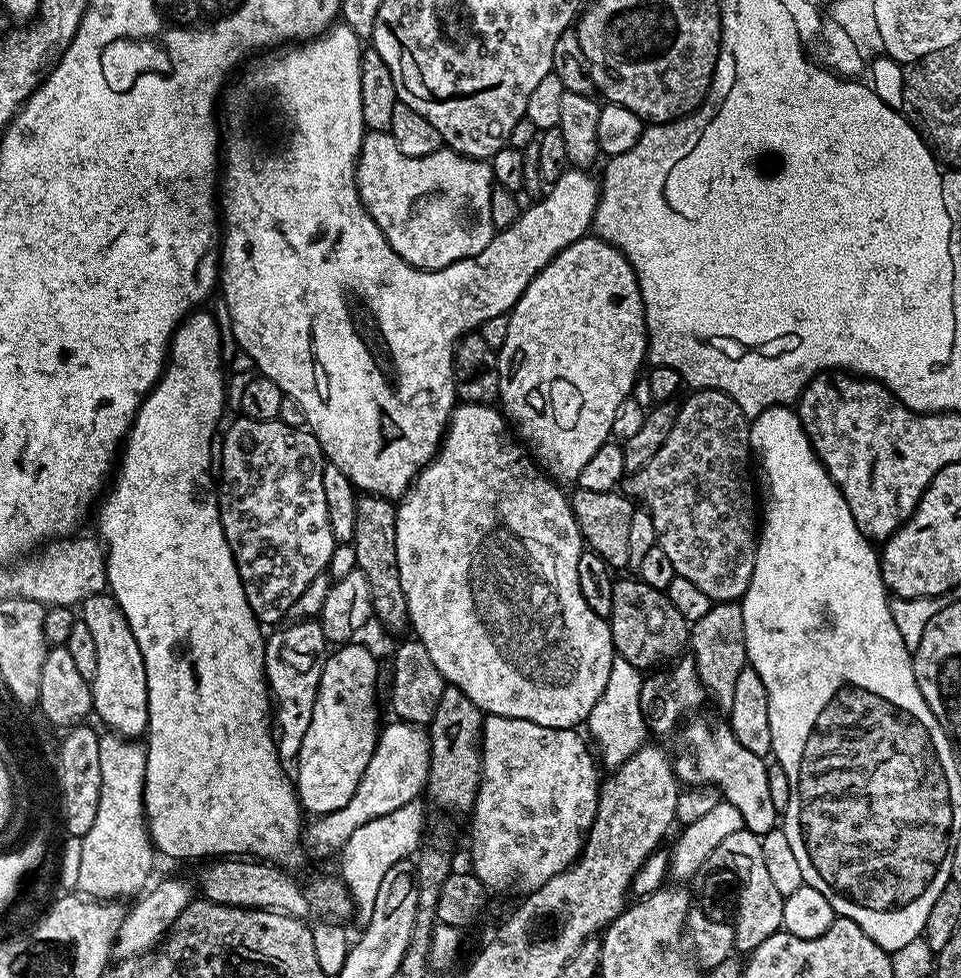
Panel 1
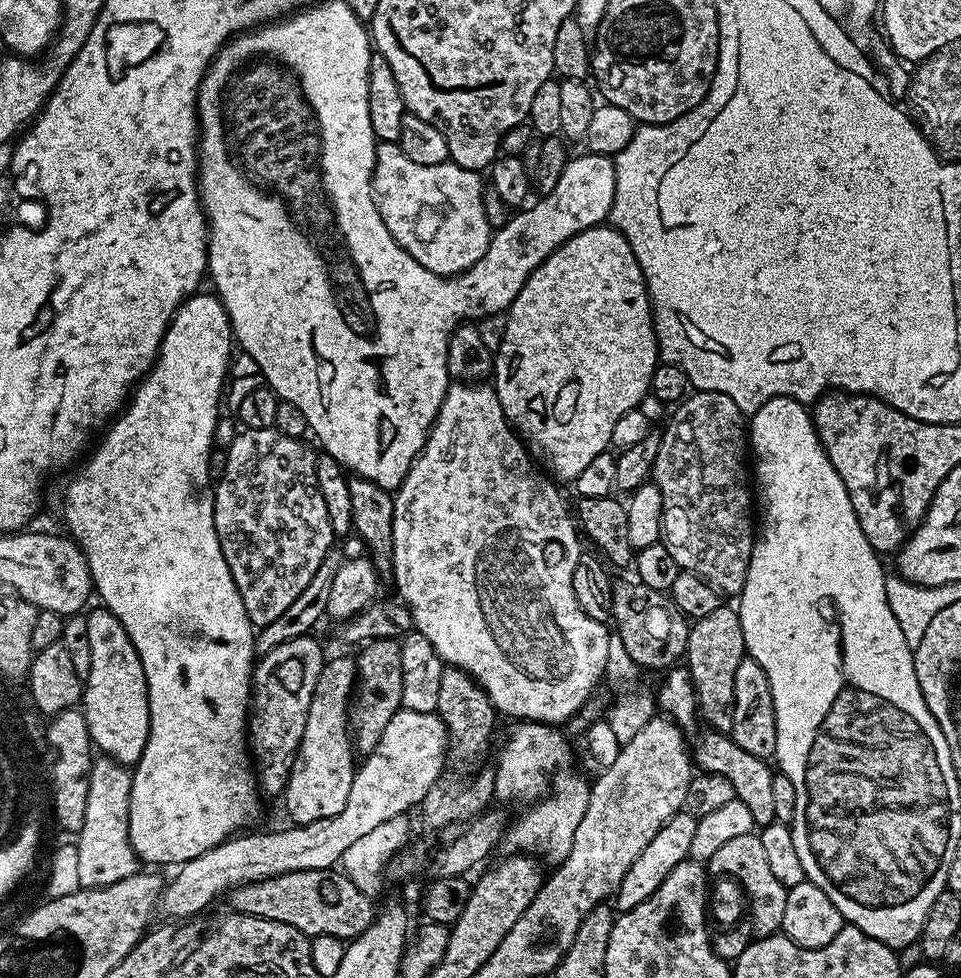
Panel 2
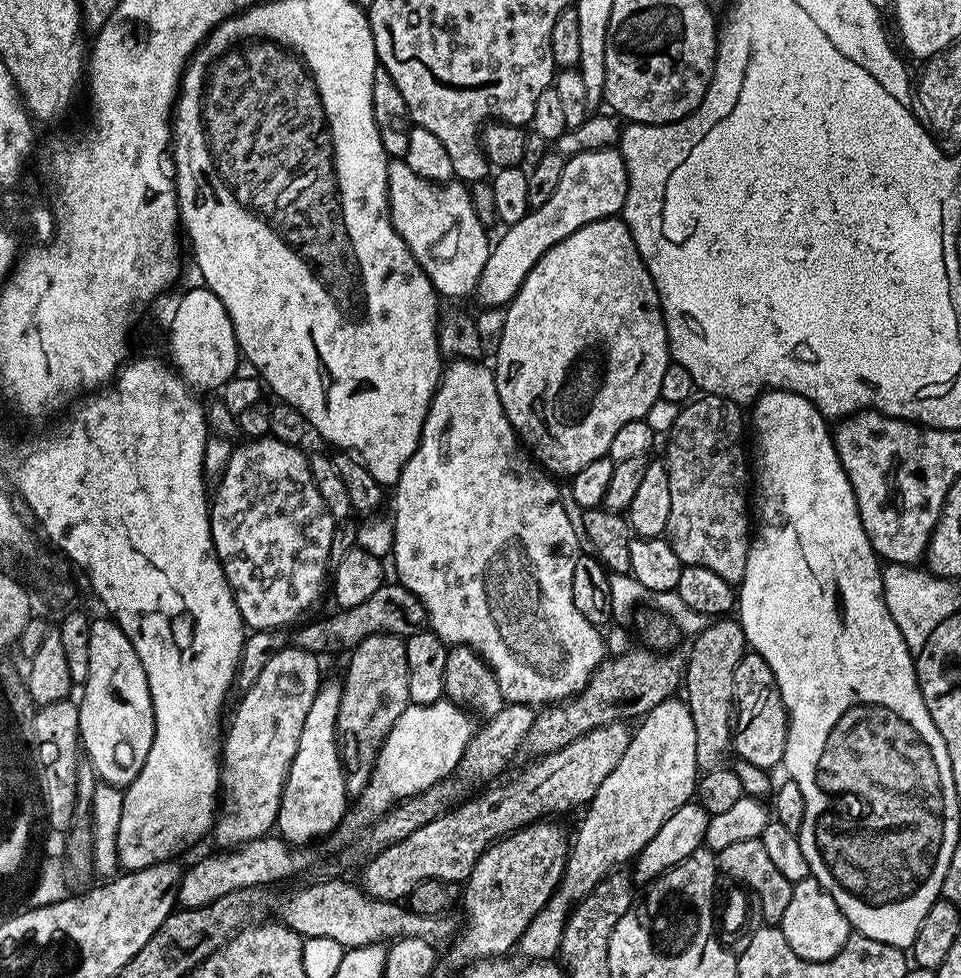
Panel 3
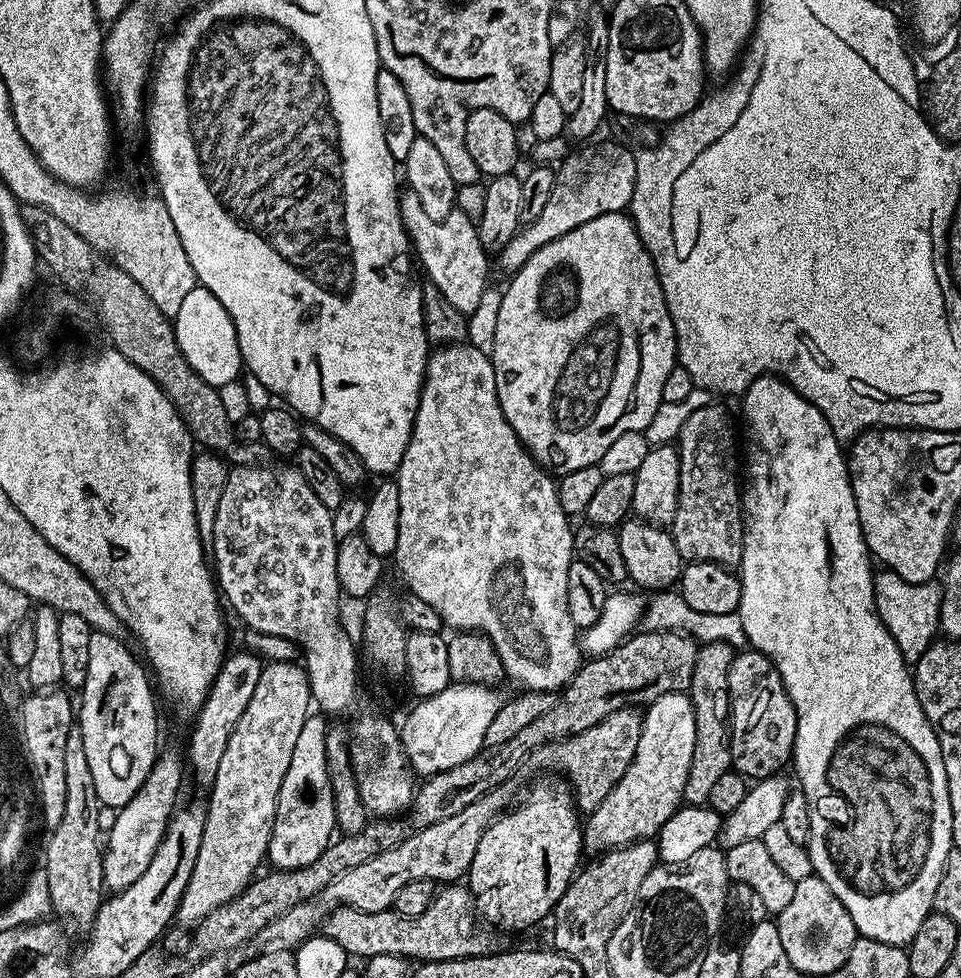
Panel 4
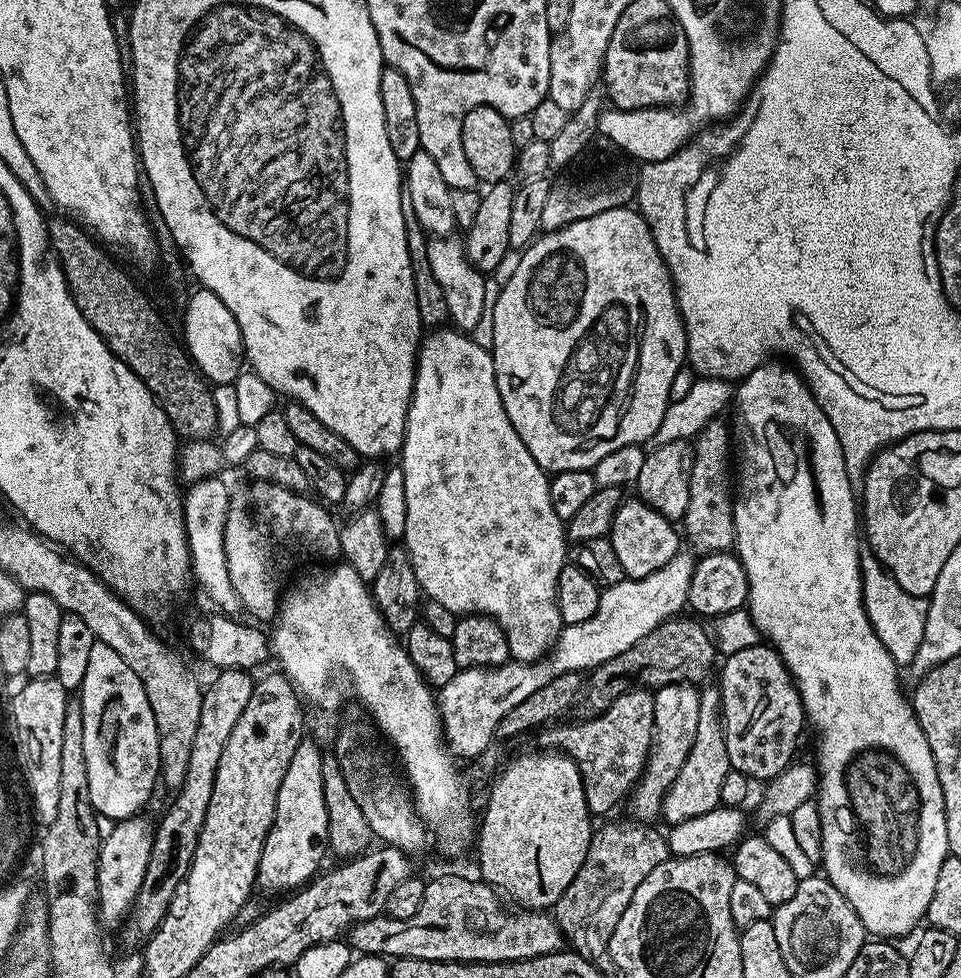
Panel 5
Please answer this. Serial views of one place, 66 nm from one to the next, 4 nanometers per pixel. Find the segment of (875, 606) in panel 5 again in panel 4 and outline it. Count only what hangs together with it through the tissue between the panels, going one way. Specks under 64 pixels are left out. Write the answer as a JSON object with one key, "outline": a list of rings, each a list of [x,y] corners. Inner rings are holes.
{"outline":[[[880,570],[875,573],[876,581],[876,612],[880,620],[890,630],[894,642],[898,642],[898,650],[902,650],[904,661],[909,666],[915,666],[920,661],[920,656],[937,639],[940,632],[940,607],[942,606],[943,591],[936,590],[933,596],[933,585],[911,584],[898,574],[887,570]]]}

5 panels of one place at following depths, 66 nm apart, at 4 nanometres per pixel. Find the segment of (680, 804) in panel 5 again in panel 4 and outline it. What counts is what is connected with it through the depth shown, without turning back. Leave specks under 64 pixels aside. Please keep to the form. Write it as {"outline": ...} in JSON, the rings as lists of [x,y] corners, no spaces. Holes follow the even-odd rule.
{"outline":[[[726,642],[700,644],[696,649],[694,678],[688,687],[688,695],[694,706],[694,758],[690,758],[690,774],[686,778],[684,800],[692,806],[707,805],[710,790],[722,774],[732,768],[732,738],[730,735],[730,709],[728,706],[728,683],[734,649]]]}

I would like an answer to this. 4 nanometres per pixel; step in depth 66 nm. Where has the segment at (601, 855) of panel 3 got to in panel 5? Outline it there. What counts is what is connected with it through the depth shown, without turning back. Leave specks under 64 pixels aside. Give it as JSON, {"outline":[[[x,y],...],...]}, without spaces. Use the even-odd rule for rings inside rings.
{"outline":[[[671,684],[655,689],[652,697],[652,746],[648,749],[648,760],[644,772],[630,793],[632,812],[637,821],[652,822],[660,816],[660,807],[669,786],[678,778],[690,746],[694,746],[694,734],[698,730],[698,702],[700,693],[691,684]]]}

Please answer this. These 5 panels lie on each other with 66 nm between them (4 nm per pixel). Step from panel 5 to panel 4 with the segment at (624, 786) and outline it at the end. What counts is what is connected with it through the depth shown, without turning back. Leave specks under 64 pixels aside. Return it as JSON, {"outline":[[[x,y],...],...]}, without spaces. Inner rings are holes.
{"outline":[[[639,707],[623,708],[598,722],[598,726],[590,726],[590,730],[582,730],[582,734],[574,734],[565,740],[555,740],[546,746],[538,746],[519,767],[519,775],[532,776],[535,772],[565,772],[566,783],[575,799],[576,807],[581,813],[591,814],[602,806],[606,794],[618,786],[618,778],[626,774],[626,766],[634,758],[634,750],[638,750],[638,738],[642,734],[644,718]]]}

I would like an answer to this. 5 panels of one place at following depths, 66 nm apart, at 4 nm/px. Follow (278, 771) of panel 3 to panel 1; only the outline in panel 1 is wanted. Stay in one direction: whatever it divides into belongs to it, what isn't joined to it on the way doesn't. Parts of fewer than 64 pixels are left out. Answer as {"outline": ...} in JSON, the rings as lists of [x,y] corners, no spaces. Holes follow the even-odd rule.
{"outline":[[[319,619],[296,620],[291,623],[277,627],[273,631],[277,632],[273,636],[269,635],[264,642],[264,676],[268,679],[268,691],[274,705],[278,751],[284,758],[294,758],[300,752],[302,738],[306,738],[306,729],[310,727],[310,718],[314,715],[314,702],[324,662],[330,655],[330,641]]]}

